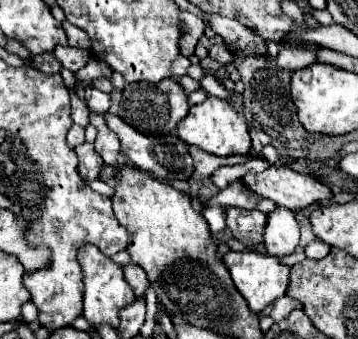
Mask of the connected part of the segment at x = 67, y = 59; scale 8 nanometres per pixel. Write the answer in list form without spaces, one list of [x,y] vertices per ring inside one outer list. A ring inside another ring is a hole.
[[[58,45],[54,49],[54,55],[62,63],[62,67],[66,67],[70,71],[82,69],[88,63],[88,59],[90,59],[90,53],[86,53],[84,49],[78,49],[78,47],[62,47],[62,45]]]

